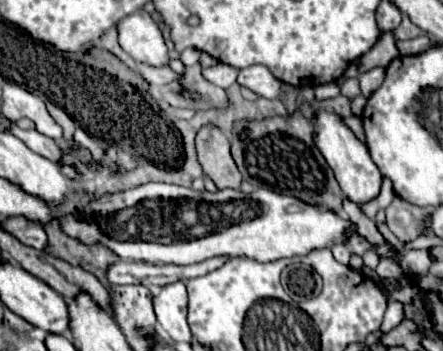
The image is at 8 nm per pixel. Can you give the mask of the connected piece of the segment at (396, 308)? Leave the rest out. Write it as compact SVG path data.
M390 302L388 310L386 310L386 316L384 316L384 322L382 322L382 328L380 328L382 334L396 328L402 320L404 320L404 304L402 302Z

